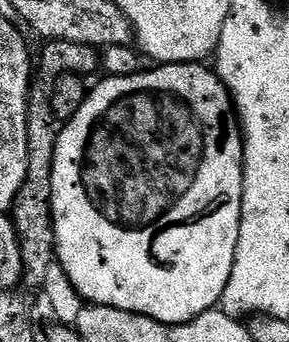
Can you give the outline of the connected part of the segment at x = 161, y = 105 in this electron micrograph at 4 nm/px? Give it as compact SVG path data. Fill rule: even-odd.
M198 62L159 64L155 70L144 69L124 78L104 77L100 86L90 87L85 104L58 131L53 156L53 196L51 215L55 221L55 253L62 273L67 273L71 286L87 304L112 306L125 312L144 314L164 326L180 326L206 310L214 310L223 301L225 284L233 272L237 252L241 208L243 207L243 131L239 125L235 103L227 85L210 65Z

